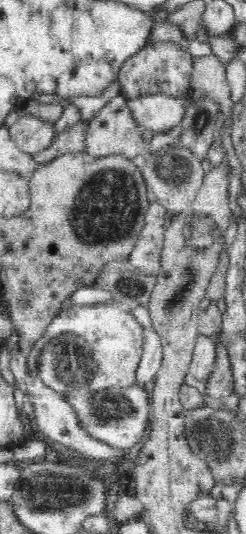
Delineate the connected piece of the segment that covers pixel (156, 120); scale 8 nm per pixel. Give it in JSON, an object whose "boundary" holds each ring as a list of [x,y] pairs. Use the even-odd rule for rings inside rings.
{"boundary":[[[165,93],[129,98],[128,106],[136,122],[152,131],[168,131],[183,121],[189,94],[174,97]]]}

